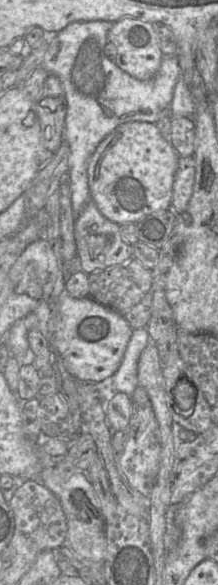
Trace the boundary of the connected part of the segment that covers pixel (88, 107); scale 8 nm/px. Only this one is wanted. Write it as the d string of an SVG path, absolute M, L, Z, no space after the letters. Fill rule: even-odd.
M107 21L72 22L57 32L43 58L42 67L56 75L63 86L67 112L64 141L69 145L70 157L67 177L75 218L89 201L90 188L87 169L89 159L99 143L118 125L130 121L156 123L159 113L169 109L174 87L180 77L177 56L164 56L159 71L149 80L138 80L110 61L104 47L113 23Z

